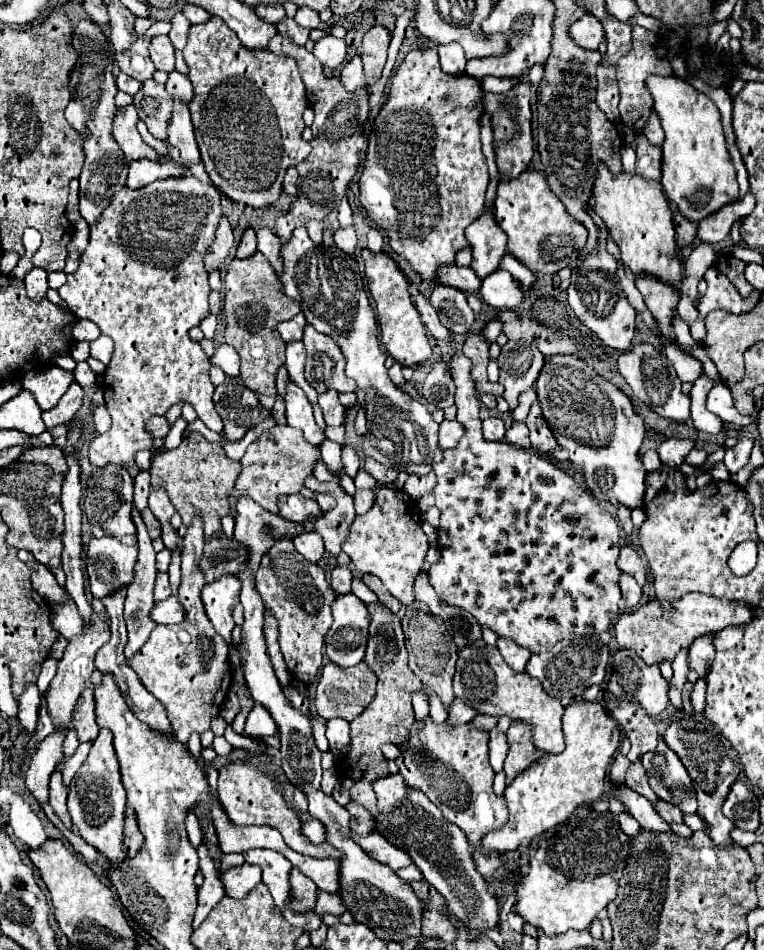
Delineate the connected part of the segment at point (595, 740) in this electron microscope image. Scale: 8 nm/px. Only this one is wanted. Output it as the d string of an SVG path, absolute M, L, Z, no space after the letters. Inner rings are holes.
M572 702L562 716L562 730L566 750L562 754L544 754L538 762L520 772L504 790L510 818L506 826L484 836L484 846L478 850L488 856L492 852L504 854L518 850L526 840L552 830L562 824L576 808L600 800L604 792L604 778L620 746L620 728L598 702Z

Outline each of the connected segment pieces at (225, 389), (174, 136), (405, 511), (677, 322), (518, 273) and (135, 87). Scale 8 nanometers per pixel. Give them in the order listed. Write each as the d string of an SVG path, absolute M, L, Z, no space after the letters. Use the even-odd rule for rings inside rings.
M226 378L214 392L214 406L224 422L226 442L240 440L254 422L260 422L258 396L248 390L240 378Z
M174 98L174 110L172 110L172 122L168 124L168 144L172 144L174 148L178 148L180 152L180 164L188 166L188 164L200 164L200 150L196 146L196 136L194 136L194 128L192 128L192 120L190 120L190 112L188 106Z
M378 488L376 490L374 506L366 514L354 518L354 522L350 526L350 536L342 544L342 550L350 556L352 564L356 566L356 570L360 574L374 574L374 576L378 576L394 598L398 598L404 606L412 604L414 602L412 584L414 584L416 574L422 572L424 556L426 556L426 550L428 550L428 540L426 540L426 534L422 532L422 518L420 518L418 504L404 490L398 490L398 488Z
M674 314L672 318L672 330L674 330L674 336L680 344L688 344L688 346L698 346L692 336L690 336L690 330L688 330L688 322L684 322L684 318L680 318L678 314Z
M510 254L502 258L500 268L508 270L508 272L512 274L512 278L520 284L520 288L522 288L524 294L528 294L528 292L532 290L532 286L536 284L536 276L534 276L534 272L530 272L522 262L518 262L518 260L516 260L514 256L510 256Z
M122 72L116 76L116 82L118 82L118 90L122 90L122 92L126 92L126 94L130 94L130 96L134 96L134 94L140 90L140 82L134 80L134 78L124 76Z

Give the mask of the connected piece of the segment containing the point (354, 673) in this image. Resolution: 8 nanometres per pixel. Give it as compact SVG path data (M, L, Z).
M328 662L322 666L320 682L314 696L314 706L318 716L324 720L344 718L346 722L352 722L352 718L360 716L364 708L372 702L374 694L376 694L376 674L366 666L366 662L360 662L352 668L342 668L336 666L334 662Z

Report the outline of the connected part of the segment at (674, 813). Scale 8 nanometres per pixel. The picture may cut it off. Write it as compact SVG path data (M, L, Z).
M658 800L658 802L654 804L654 810L656 810L666 822L682 822L682 812L680 812L676 806L672 806L670 802Z

